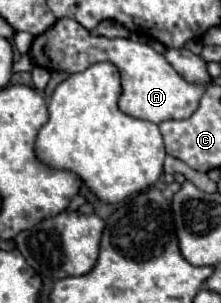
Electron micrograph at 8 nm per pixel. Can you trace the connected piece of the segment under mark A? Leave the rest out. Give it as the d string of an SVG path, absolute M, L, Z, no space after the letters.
M58 19L48 31L34 37L30 57L38 67L46 67L48 71L64 71L68 75L80 73L90 65L102 61L116 65L122 79L122 95L118 99L120 111L152 123L190 117L204 93L202 85L192 85L184 81L184 77L180 77L166 61L166 57L156 53L150 45L132 39L108 39L92 35L74 19Z

